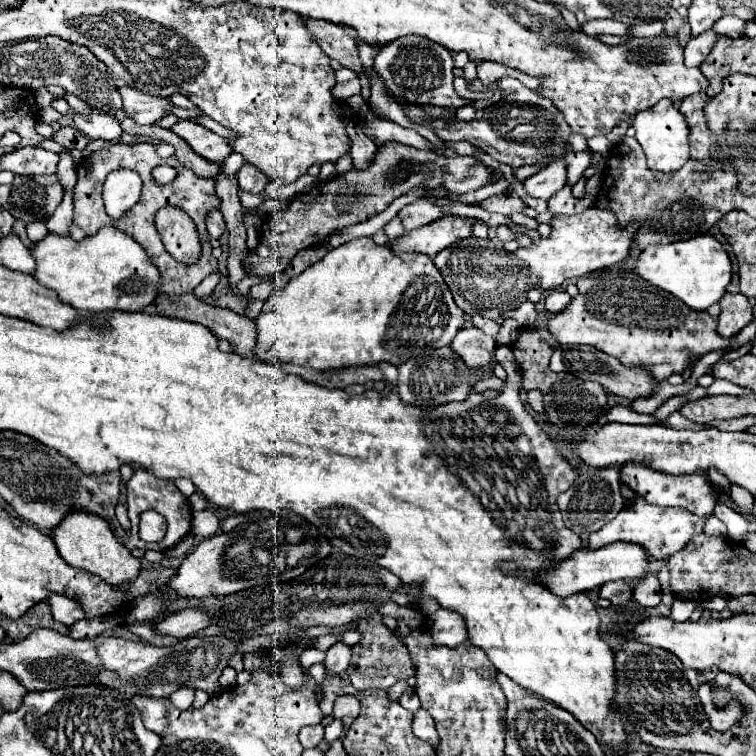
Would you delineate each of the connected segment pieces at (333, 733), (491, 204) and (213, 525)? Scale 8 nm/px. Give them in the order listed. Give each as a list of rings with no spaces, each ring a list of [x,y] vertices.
[[[334,719],[332,723],[324,728],[324,740],[335,741],[343,737],[344,725],[342,721]]]
[[[509,191],[509,193],[501,193],[501,195],[493,195],[485,201],[479,203],[483,209],[487,211],[495,211],[495,213],[505,213],[505,215],[511,215],[511,213],[521,213],[523,209],[523,201],[519,199],[519,195],[515,191]]]
[[[195,511],[191,529],[197,537],[211,537],[219,529],[219,519],[211,511]]]

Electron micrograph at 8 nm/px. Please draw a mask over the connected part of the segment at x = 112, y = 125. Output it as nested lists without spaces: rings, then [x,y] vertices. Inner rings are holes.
[[[71,111],[71,117],[73,117],[73,123],[79,131],[83,131],[89,139],[117,139],[121,137],[123,129],[119,125],[119,121],[111,115],[105,115],[105,113],[97,113],[97,111],[91,111],[91,113],[77,113],[77,111]]]

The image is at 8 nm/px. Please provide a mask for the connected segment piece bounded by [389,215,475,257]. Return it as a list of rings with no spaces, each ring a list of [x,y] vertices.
[[[441,217],[425,227],[419,227],[415,231],[405,233],[403,237],[389,241],[389,247],[401,255],[401,253],[425,253],[429,257],[435,257],[441,249],[449,247],[457,239],[471,237],[471,227],[475,219],[467,217]]]

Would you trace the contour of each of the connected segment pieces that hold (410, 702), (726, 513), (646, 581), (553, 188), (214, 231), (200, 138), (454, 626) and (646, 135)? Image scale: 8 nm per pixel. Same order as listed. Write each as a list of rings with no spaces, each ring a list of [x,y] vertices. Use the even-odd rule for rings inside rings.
[[[409,689],[406,691],[398,700],[398,702],[408,711],[415,713],[415,711],[417,711],[421,705],[417,694],[413,692],[413,690],[414,689]]]
[[[717,503],[715,507],[715,517],[719,517],[727,527],[727,535],[729,537],[740,536],[741,542],[748,535],[749,522],[743,515],[737,515],[733,509],[725,507],[725,503]]]
[[[647,573],[645,577],[641,577],[637,583],[635,583],[635,591],[633,591],[633,599],[645,607],[645,609],[651,609],[651,607],[657,607],[661,603],[661,587],[659,587],[659,581],[655,575]]]
[[[557,159],[551,165],[547,165],[545,169],[531,175],[523,183],[523,187],[527,189],[527,193],[531,197],[539,197],[539,199],[547,201],[553,193],[557,193],[561,187],[565,187],[565,183],[567,183],[567,161]]]
[[[211,211],[207,215],[207,231],[211,239],[221,239],[221,235],[225,233],[225,221],[219,211]]]
[[[177,121],[171,129],[179,137],[183,137],[197,155],[201,155],[213,163],[221,165],[223,159],[233,151],[227,139],[215,135],[213,131],[205,129],[203,125],[195,123],[195,121]]]
[[[439,609],[431,621],[431,635],[435,639],[435,643],[439,645],[447,645],[447,647],[455,647],[459,643],[463,643],[467,639],[465,633],[465,619],[459,613],[453,613],[449,609]]]
[[[661,99],[653,109],[637,113],[633,119],[633,127],[637,131],[635,139],[639,141],[639,145],[645,151],[649,169],[669,173],[669,171],[677,171],[689,159],[689,145],[687,145],[689,127],[685,123],[685,117],[679,113],[679,109],[675,105],[671,105],[671,101]]]

